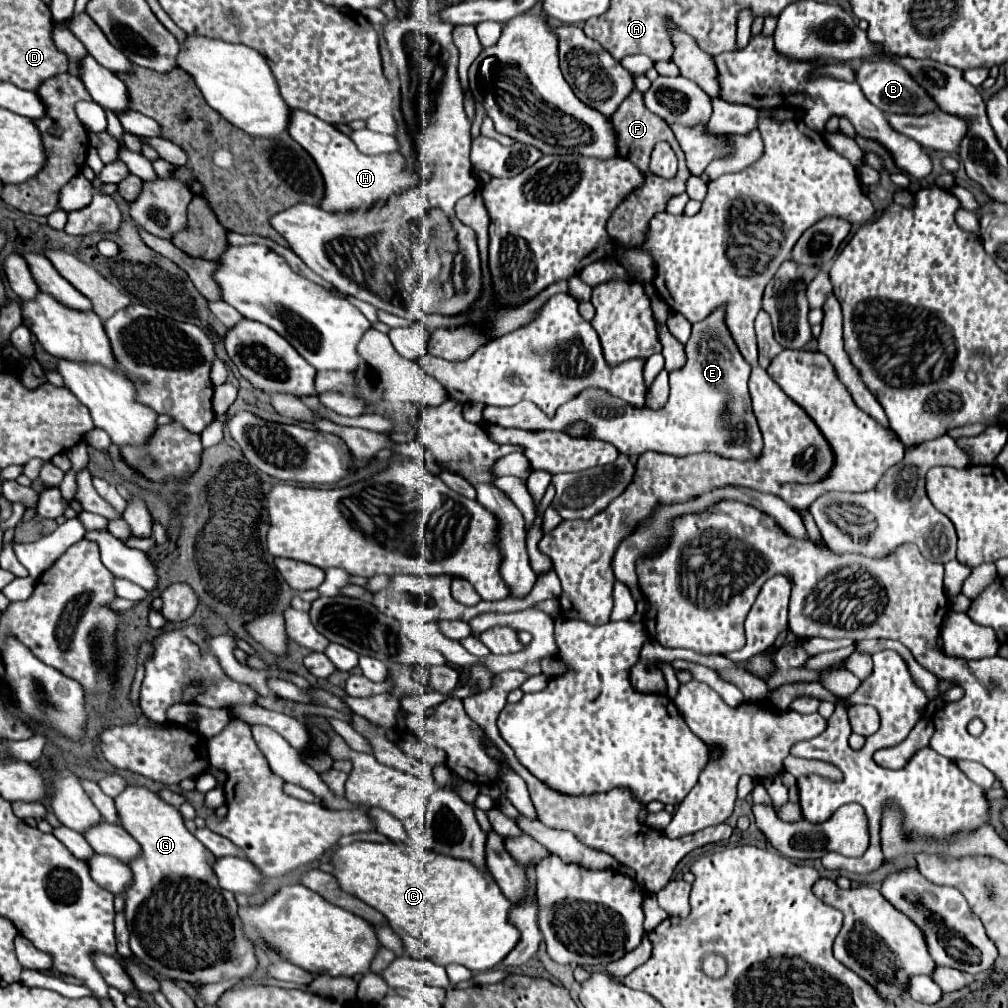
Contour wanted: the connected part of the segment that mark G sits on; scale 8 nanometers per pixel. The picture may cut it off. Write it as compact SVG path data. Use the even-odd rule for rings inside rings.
M127 785L125 791L115 797L115 809L123 829L141 845L141 855L129 861L133 881L125 889L125 917L133 955L159 975L169 975L171 979L203 983L217 983L231 977L247 979L257 967L255 947L243 937L233 893L219 887L211 869L215 857L187 831L181 813L143 785Z

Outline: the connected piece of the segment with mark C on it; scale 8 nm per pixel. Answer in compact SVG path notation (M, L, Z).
M355 841L351 845L337 847L331 863L333 877L339 887L377 909L387 919L389 927L399 935L405 955L409 957L425 957L441 967L457 963L471 971L489 971L497 967L515 947L515 941L519 941L519 931L507 921L511 901L501 893L499 885L487 871L477 869L469 861L459 861L435 851L399 843Z

